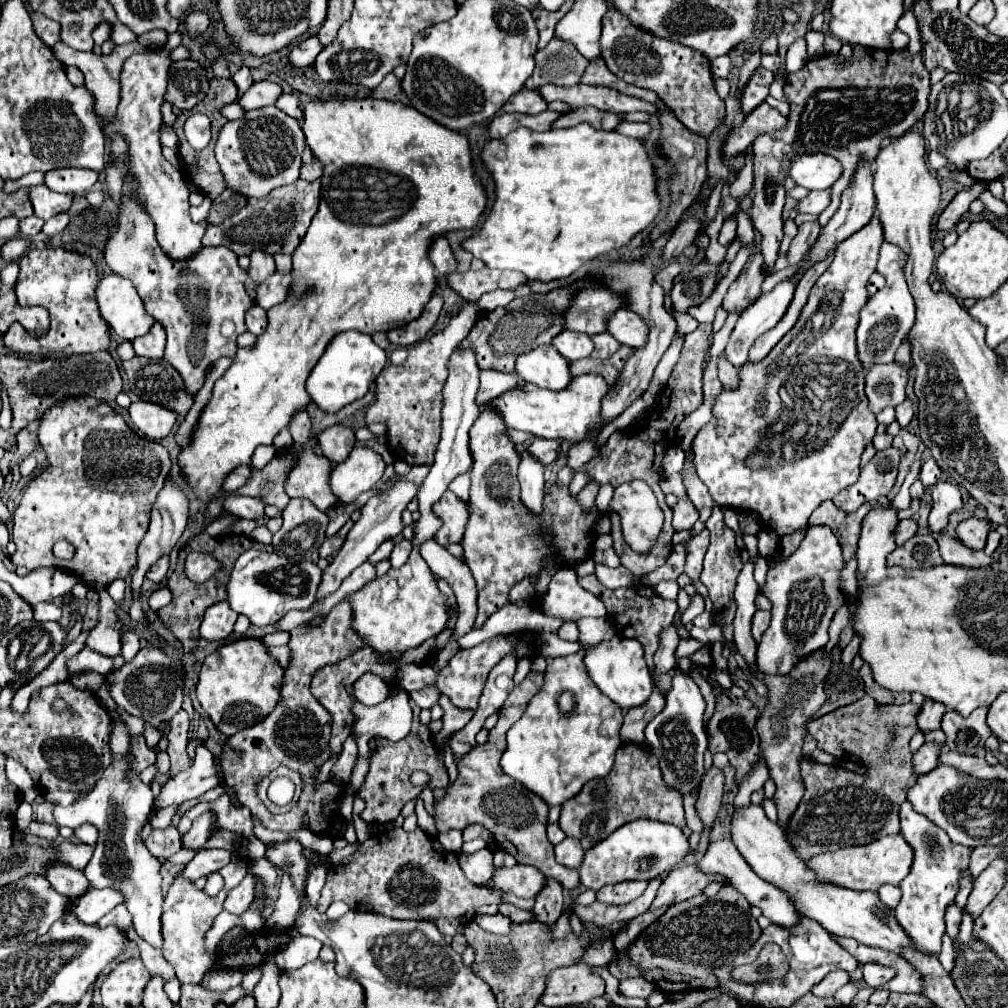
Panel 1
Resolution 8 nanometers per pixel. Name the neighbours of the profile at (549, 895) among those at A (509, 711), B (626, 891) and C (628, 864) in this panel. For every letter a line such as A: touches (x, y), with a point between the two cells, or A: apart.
A: touches (556, 882)
B: apart
C: apart

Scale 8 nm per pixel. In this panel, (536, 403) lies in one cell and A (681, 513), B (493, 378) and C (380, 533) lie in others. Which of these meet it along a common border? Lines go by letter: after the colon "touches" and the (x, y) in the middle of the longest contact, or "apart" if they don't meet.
A: apart
B: touches (499, 395)
C: apart

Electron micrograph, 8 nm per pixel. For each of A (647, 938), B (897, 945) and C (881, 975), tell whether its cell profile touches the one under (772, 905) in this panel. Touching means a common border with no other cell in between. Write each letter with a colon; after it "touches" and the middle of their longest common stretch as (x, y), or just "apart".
A: touches (740, 893)
B: touches (760, 876)
C: apart

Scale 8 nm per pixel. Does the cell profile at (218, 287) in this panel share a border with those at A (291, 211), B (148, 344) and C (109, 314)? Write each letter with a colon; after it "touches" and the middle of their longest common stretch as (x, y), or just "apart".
A: touches (223, 246)
B: touches (166, 336)
C: touches (137, 294)

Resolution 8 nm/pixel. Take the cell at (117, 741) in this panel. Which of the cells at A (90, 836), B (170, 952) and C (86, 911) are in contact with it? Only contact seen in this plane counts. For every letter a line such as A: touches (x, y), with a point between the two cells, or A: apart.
A: touches (93, 826)
B: touches (160, 924)
C: touches (114, 890)

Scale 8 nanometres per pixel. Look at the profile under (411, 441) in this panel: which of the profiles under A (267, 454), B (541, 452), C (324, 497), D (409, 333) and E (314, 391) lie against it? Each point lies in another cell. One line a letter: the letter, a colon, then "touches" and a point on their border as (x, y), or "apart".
A: apart
B: apart
C: apart
D: touches (419, 341)
E: touches (379, 375)

